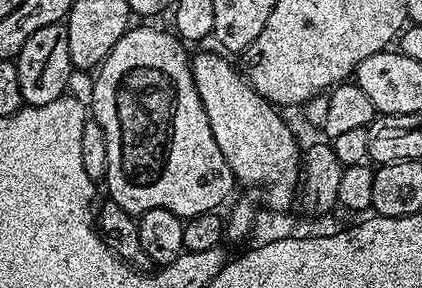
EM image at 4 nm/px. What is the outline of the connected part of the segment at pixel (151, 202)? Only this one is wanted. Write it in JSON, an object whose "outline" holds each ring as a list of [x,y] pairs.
{"outline":[[[137,26],[116,40],[110,55],[97,67],[94,91],[88,97],[89,113],[104,128],[108,144],[104,187],[110,193],[109,201],[135,216],[150,210],[167,210],[185,220],[209,210],[217,211],[236,183],[224,152],[220,152],[220,144],[216,144],[216,136],[212,136],[204,104],[200,104],[190,71],[191,55],[186,55],[187,47],[169,29]]]}

